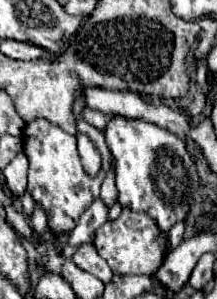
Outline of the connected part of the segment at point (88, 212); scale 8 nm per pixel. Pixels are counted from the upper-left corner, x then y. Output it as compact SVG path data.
M97 197L81 215L77 227L71 231L71 237L67 241L67 245L63 247L63 255L69 259L75 249L83 243L91 243L95 231L109 219L109 207L105 207L105 203L101 203L101 197Z

